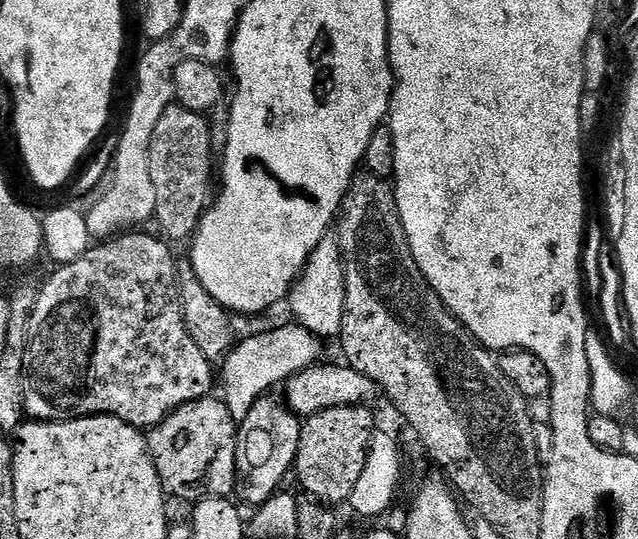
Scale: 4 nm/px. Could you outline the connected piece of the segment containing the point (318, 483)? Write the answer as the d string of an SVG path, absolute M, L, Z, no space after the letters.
M366 406L334 407L302 420L299 429L299 452L295 458L293 475L294 478L299 478L300 485L311 494L308 496L312 500L323 505L346 504L350 500L353 485L357 485L357 480L361 478L361 469L365 469L365 457L369 453L371 439L377 432L375 419L367 411L370 410Z

